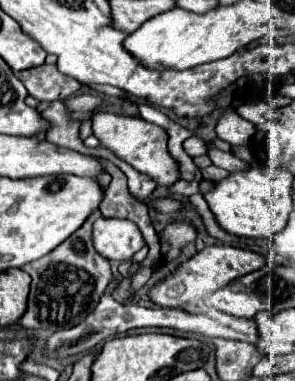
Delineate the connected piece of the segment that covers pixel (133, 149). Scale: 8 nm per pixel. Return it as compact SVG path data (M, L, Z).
M100 112L92 118L92 130L104 148L108 148L120 160L128 162L140 174L150 176L156 182L156 186L170 186L176 180L180 180L178 162L168 152L168 134L164 128L150 124L142 118L128 118L112 112Z

